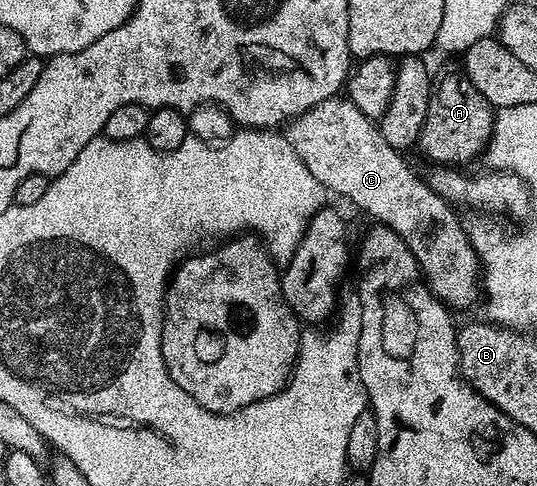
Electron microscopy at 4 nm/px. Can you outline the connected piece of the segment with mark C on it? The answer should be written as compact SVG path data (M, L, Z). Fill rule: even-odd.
M333 96L317 104L312 110L300 114L295 120L285 125L284 135L292 150L308 166L308 174L320 182L327 193L335 192L346 200L351 200L362 212L371 216L371 221L388 226L404 238L404 242L412 250L418 267L422 269L425 283L437 300L441 300L447 308L470 308L480 300L480 265L478 255L470 241L469 231L458 221L451 203L440 194L433 193L425 179L410 169L403 153L388 144L379 125L361 113L348 98Z

